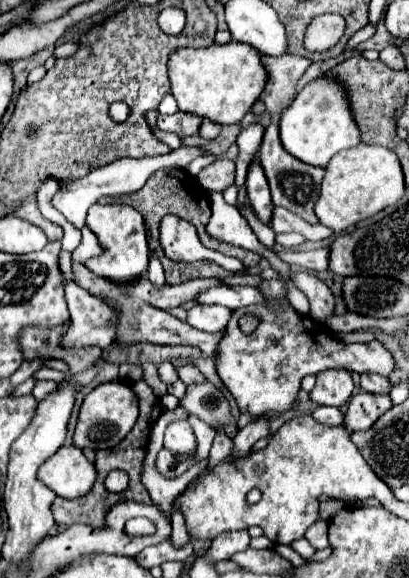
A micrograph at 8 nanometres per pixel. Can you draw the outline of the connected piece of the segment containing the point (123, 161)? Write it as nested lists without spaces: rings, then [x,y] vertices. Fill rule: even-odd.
[[[181,146],[179,150],[173,150],[165,156],[153,156],[153,158],[119,158],[113,160],[107,166],[95,168],[93,172],[89,172],[85,178],[67,184],[65,188],[61,188],[55,198],[53,198],[53,206],[62,212],[68,222],[71,222],[75,228],[83,228],[85,226],[85,216],[89,206],[93,206],[101,196],[127,196],[137,192],[139,188],[143,188],[143,184],[147,182],[147,178],[161,168],[187,168],[187,164],[199,156],[209,156],[209,152],[205,152],[203,148],[185,148]]]

